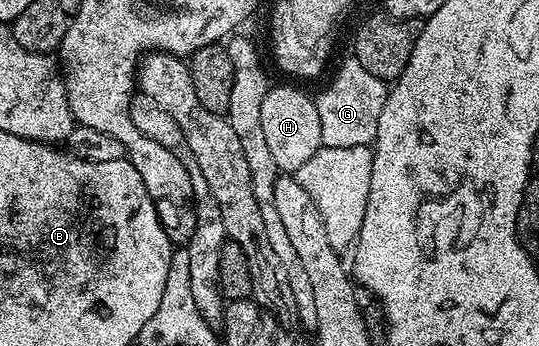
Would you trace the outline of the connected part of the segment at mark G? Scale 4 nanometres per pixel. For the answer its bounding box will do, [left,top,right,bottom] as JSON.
[314,56,388,150]

